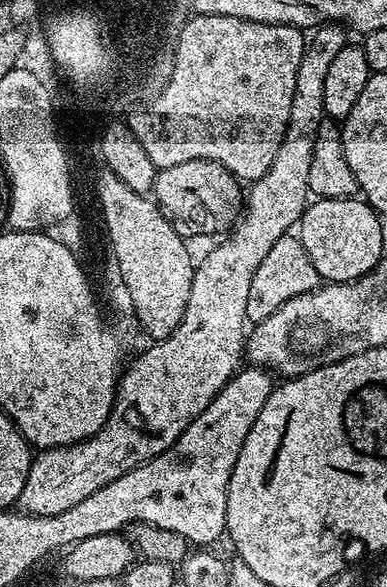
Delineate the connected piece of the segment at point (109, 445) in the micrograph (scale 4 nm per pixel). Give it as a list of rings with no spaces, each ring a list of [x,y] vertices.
[[[320,25],[311,32],[304,48],[304,56],[298,65],[298,77],[294,80],[294,102],[290,104],[290,121],[286,125],[286,137],[278,145],[278,153],[270,169],[264,176],[255,180],[246,191],[246,210],[235,227],[223,236],[217,247],[212,247],[204,255],[204,260],[195,264],[190,285],[190,301],[186,301],[186,313],[178,329],[170,332],[165,339],[155,340],[132,365],[121,374],[116,388],[116,401],[112,404],[112,415],[104,428],[81,443],[69,447],[49,447],[41,450],[33,458],[26,485],[20,494],[19,506],[30,515],[57,515],[74,509],[78,501],[86,501],[90,493],[98,493],[102,485],[118,481],[130,469],[149,463],[168,447],[172,447],[187,427],[206,410],[214,397],[228,384],[233,375],[241,370],[246,355],[246,328],[249,326],[246,301],[250,297],[250,281],[254,272],[262,265],[266,253],[278,241],[278,237],[289,234],[299,224],[310,202],[308,182],[310,181],[310,161],[314,157],[314,141],[318,137],[318,125],[325,119],[326,73],[334,57],[346,45],[345,28],[340,25]]]

